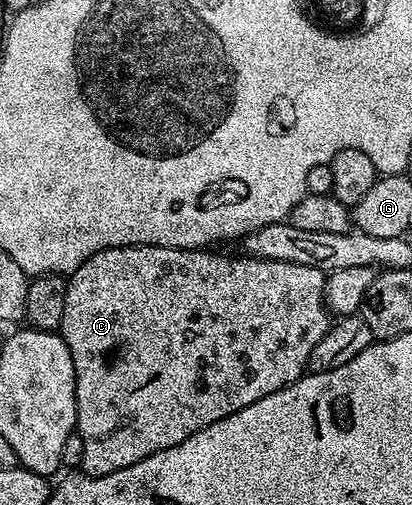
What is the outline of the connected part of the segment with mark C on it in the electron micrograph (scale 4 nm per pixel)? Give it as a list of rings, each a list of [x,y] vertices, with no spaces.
[[[162,246],[107,248],[103,252],[95,252],[95,256],[79,264],[79,268],[68,275],[65,283],[67,296],[63,300],[63,320],[59,333],[75,364],[75,432],[83,440],[80,469],[88,477],[107,476],[111,472],[131,468],[131,464],[139,464],[139,460],[147,460],[147,456],[163,452],[163,448],[175,448],[175,444],[183,444],[187,436],[195,436],[195,432],[207,428],[207,424],[215,424],[215,420],[223,420],[239,412],[239,408],[247,408],[247,404],[255,404],[255,400],[263,400],[263,396],[279,392],[279,388],[289,386],[306,373],[311,352],[315,352],[315,344],[323,340],[331,325],[329,307],[325,304],[326,271],[311,268],[307,264],[248,256],[236,258],[233,254],[216,254],[215,251],[213,248],[176,250]]]

